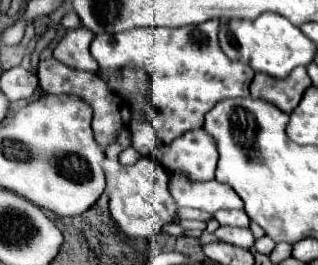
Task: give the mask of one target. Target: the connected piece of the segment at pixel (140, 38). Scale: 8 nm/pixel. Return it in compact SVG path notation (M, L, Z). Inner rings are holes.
M219 20L183 28L135 28L115 36L97 34L91 42L91 54L101 70L117 70L121 66L147 70L153 84L153 96L145 104L145 112L161 144L169 144L191 128L201 128L205 114L219 100L249 96L249 84L255 72L223 56L217 44L217 28Z

